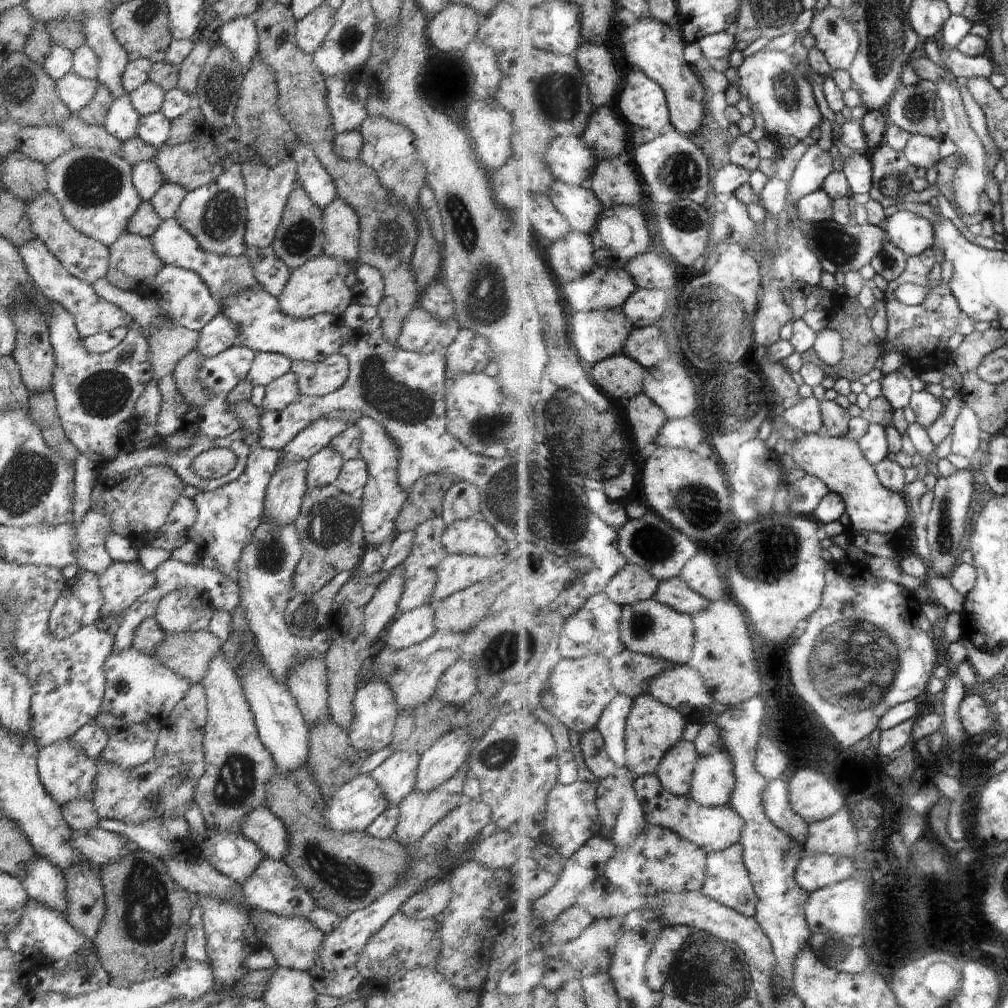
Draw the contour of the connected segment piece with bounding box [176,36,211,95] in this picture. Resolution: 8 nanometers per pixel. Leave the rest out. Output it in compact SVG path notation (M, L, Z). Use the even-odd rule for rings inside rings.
M199 36L193 40L192 52L178 66L179 79L176 88L182 90L182 92L188 92L188 94L194 94L210 50L211 47L206 42L203 42Z

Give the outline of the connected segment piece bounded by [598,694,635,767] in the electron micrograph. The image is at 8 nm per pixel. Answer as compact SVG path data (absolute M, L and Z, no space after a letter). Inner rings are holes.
M620 694L604 712L598 728L606 738L610 756L620 767L628 764L627 726L634 707L635 699Z

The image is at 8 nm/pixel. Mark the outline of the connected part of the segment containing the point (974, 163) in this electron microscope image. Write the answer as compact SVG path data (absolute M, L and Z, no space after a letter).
M942 78L940 82L937 82L940 88L940 98L944 102L944 112L946 112L946 122L948 122L948 136L958 144L960 152L962 152L962 158L964 158L964 164L962 168L958 170L958 180L956 180L956 190L958 190L958 202L960 206L964 208L964 212L968 214L976 214L980 210L980 200L982 200L982 194L986 193L986 189L991 182L997 181L994 174L990 174L990 164L988 164L988 152L984 147L984 142L980 139L980 136L974 132L972 124L970 122L970 116L966 112L966 106L964 106L964 100L962 100L962 92L960 88L956 86L954 80L950 78Z

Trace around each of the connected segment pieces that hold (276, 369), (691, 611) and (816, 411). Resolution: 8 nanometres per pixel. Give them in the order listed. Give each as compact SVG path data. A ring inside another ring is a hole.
M257 353L248 380L253 386L268 386L283 374L291 371L292 360L278 353Z
M682 578L660 584L658 595L655 596L662 604L667 604L684 614L693 615L703 612L710 606L710 600L690 588Z
M806 398L800 404L794 405L794 408L786 410L782 414L782 424L796 428L796 431L801 431L803 434L810 432L820 432L824 428L824 418L822 418L822 408L820 408L820 400L818 398Z

